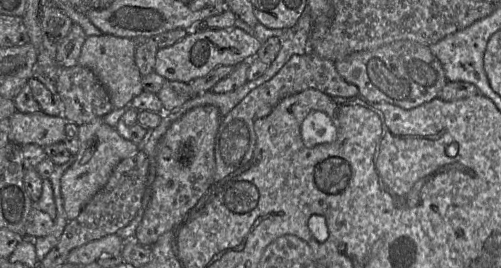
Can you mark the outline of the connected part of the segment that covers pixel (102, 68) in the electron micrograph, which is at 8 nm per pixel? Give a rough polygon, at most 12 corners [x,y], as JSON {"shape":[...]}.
{"shape":[[87,36],[78,65],[105,87],[113,108],[142,91],[133,40]]}

